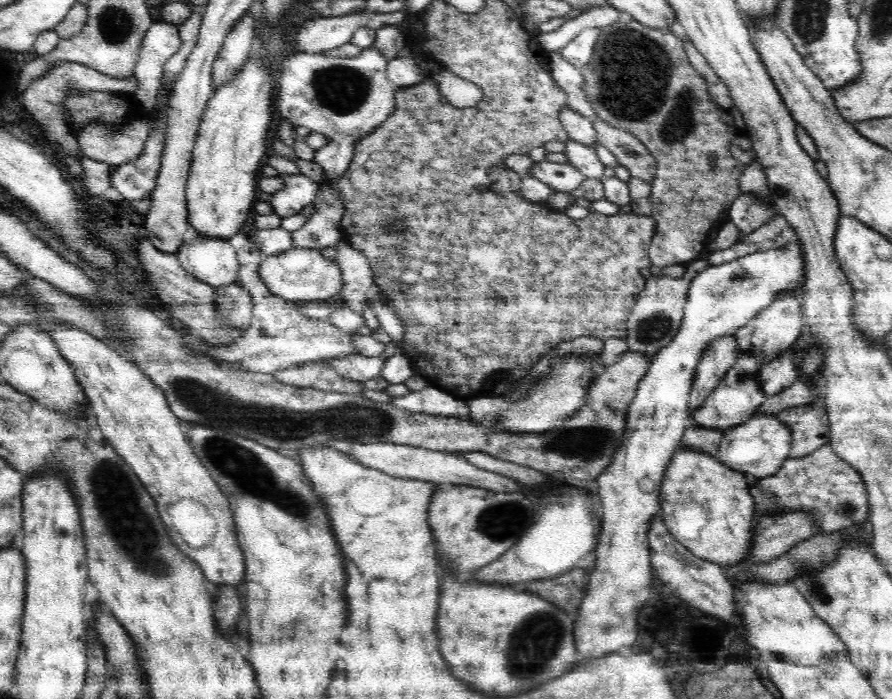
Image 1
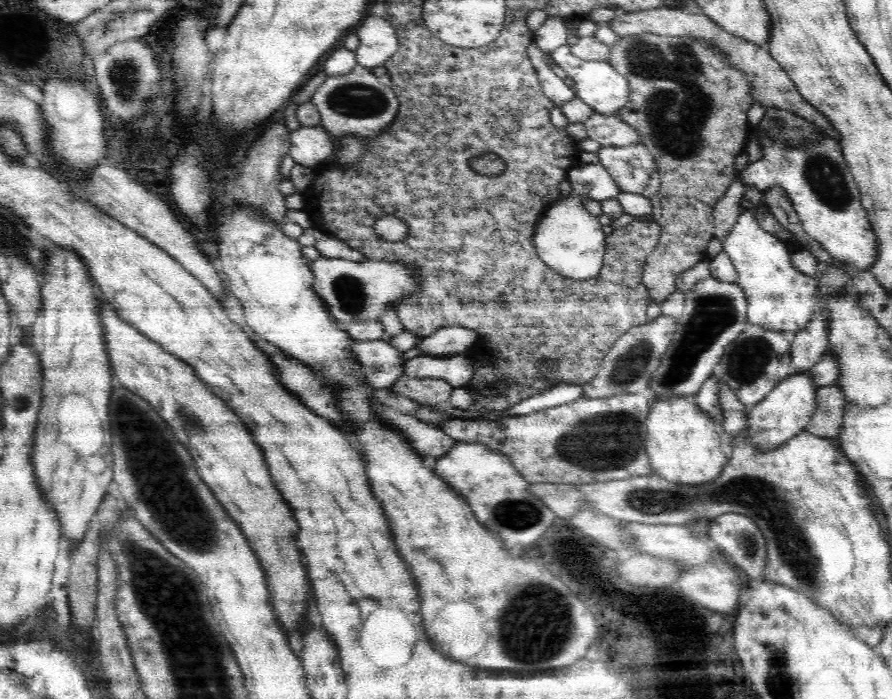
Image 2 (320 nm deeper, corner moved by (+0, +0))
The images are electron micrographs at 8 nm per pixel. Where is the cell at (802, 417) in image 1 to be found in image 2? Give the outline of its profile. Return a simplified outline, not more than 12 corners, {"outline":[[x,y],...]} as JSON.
{"outline":[[838,384],[818,388],[816,412],[805,431],[838,436],[846,406]]}

